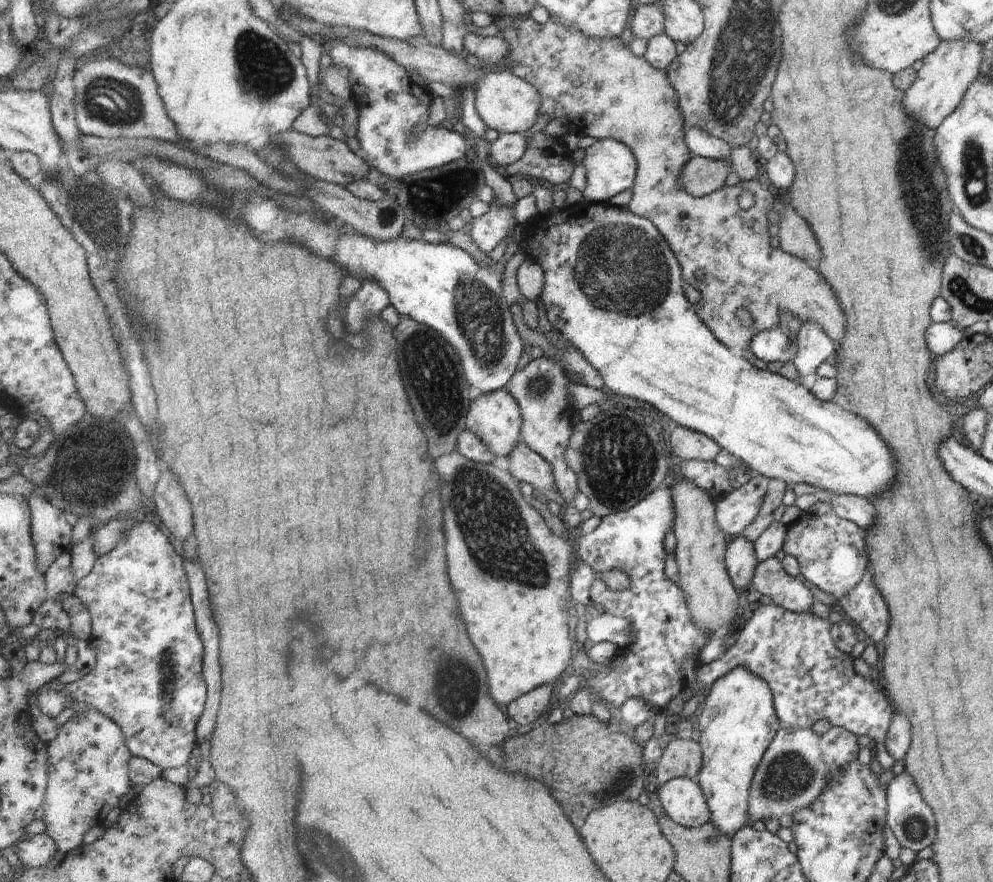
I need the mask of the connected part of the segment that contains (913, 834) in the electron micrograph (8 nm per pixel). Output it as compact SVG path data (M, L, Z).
M906 771L896 775L887 785L886 794L886 825L892 830L901 846L910 848L912 852L920 852L922 848L930 846L936 836L934 814L928 808L928 804L922 800L922 794L918 792L918 786L914 784L912 776Z

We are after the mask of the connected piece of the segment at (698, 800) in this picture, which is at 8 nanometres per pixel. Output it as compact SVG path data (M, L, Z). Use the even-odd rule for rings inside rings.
M678 777L660 788L660 800L668 815L687 827L708 823L712 812L704 790L690 777Z

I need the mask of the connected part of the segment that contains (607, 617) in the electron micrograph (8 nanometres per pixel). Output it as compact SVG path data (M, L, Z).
M601 610L594 611L594 618L587 623L586 632L595 644L610 641L622 649L635 640L631 620Z

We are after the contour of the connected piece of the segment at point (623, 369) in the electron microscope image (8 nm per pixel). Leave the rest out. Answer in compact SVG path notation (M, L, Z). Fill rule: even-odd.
M584 203L579 207L562 209L558 213L540 214L536 220L526 226L525 233L522 236L524 236L523 240L536 240L536 242L541 242L543 245L539 256L533 257L539 261L545 270L546 286L541 299L547 312L547 318L552 323L552 326L566 335L602 373L602 376L605 376L606 384L611 393L615 397L630 396L649 402L662 411L668 419L673 419L682 426L708 435L722 449L739 458L742 463L750 468L753 475L746 484L743 484L739 489L730 491L727 497L722 500L716 501L716 522L723 533L730 533L730 536L738 537L743 528L746 528L752 522L752 519L756 518L763 505L769 479L780 479L788 486L803 482L818 487L819 490L827 490L834 495L852 495L869 501L872 501L874 496L886 492L896 482L896 460L894 460L890 448L882 442L882 438L878 438L878 432L870 426L869 422L862 420L854 413L845 411L833 402L820 400L804 385L792 382L784 378L780 373L771 373L753 366L750 362L746 362L744 358L732 356L728 346L722 344L713 335L713 331L697 315L695 305L688 300L686 290L684 290L686 280L682 263L678 260L677 253L674 252L669 240L666 240L664 233L658 228L657 224L654 224L653 220L609 203Z

